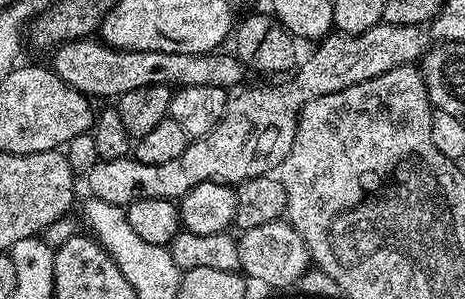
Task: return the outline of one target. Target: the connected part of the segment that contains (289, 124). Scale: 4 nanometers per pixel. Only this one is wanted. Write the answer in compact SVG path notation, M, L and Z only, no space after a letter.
M382 21L358 35L330 33L314 46L317 48L306 59L304 56L298 62L291 75L293 83L287 84L286 87L246 86L241 89L246 89L246 91L238 90L230 94L227 109L215 125L215 129L211 129L211 133L203 137L186 142L183 153L179 153L179 157L171 157L171 161L163 161L155 165L147 165L147 161L139 161L136 157L129 155L119 157L115 161L106 159L98 161L84 176L85 183L89 186L88 194L99 201L107 201L107 205L119 205L128 209L131 204L140 199L180 201L188 191L195 189L195 185L200 183L236 185L260 175L276 172L281 162L287 157L287 153L291 153L291 141L295 141L295 129L297 128L296 118L304 104L315 97L327 97L327 93L339 93L351 85L359 85L363 81L379 77L396 67L412 64L431 46L431 40L425 30L424 26L397 27L394 23Z

